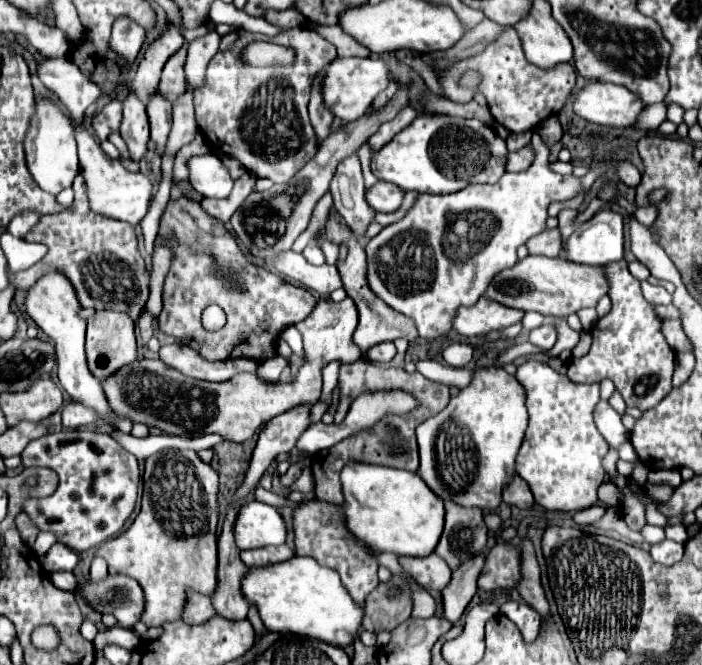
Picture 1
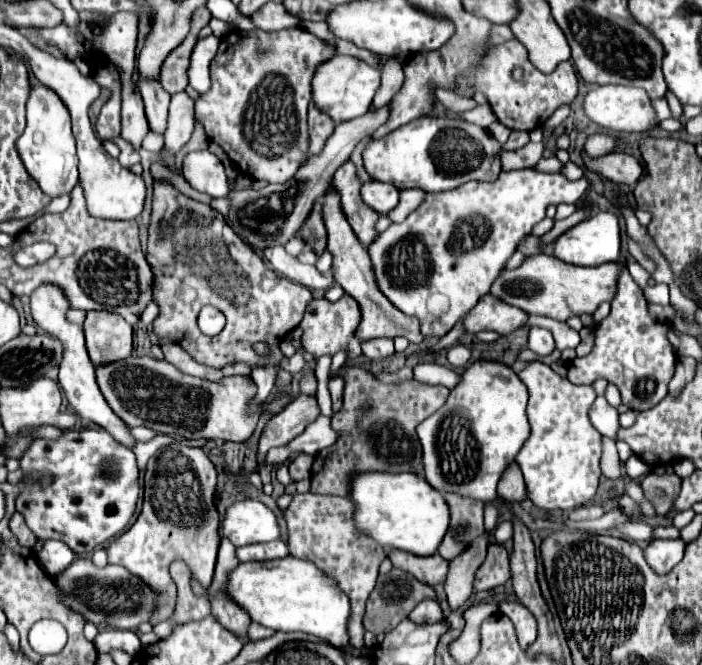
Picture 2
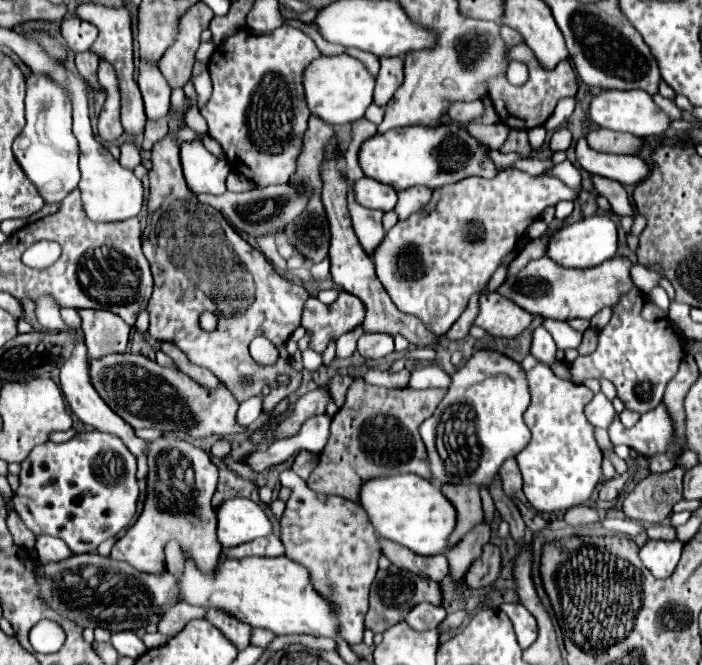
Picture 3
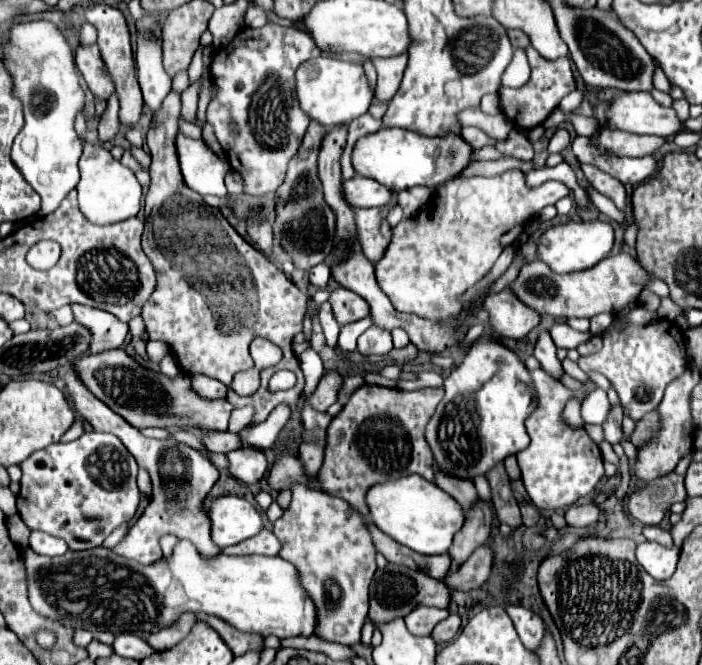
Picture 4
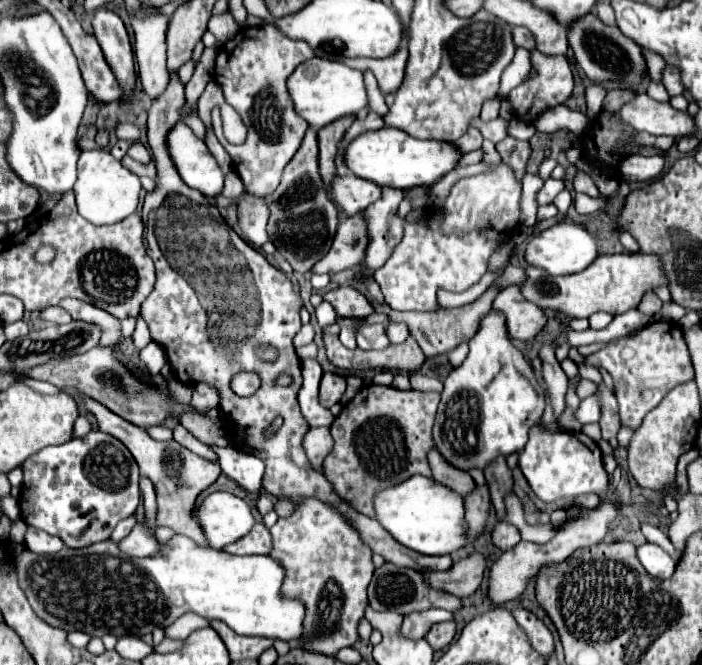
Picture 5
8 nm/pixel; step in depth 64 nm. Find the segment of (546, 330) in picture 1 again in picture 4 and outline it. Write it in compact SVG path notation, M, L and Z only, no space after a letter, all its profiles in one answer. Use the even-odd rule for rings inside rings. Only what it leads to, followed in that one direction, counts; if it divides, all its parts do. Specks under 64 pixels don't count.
M540 332L536 348L534 348L534 356L540 362L540 366L546 368L546 372L550 376L554 376L554 378L562 376L562 366L560 366L560 360L556 358L556 346L548 332Z

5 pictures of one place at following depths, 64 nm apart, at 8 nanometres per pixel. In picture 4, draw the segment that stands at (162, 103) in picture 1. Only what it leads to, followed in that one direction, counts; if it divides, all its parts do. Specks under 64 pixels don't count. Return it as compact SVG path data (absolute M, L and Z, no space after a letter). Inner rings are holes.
M138 34L136 70L144 104L152 114L156 114L162 108L162 100L170 94L172 80L162 68L162 48L154 42L154 38L150 38L150 34Z

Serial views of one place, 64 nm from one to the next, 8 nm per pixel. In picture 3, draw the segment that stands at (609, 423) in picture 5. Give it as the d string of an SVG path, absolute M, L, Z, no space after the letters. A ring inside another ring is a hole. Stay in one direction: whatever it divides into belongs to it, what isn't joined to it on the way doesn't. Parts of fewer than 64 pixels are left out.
M666 404L656 406L654 410L640 416L634 428L624 428L616 416L610 430L610 440L614 446L626 444L638 454L650 458L656 452L662 454L670 448L670 442L676 440L676 424L666 408Z

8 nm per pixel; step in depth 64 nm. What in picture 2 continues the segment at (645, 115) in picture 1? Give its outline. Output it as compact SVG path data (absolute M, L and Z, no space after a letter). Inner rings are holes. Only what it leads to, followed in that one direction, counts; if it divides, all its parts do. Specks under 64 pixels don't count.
M660 98L660 100L654 100L652 102L654 104L654 112L656 112L656 124L660 124L662 120L666 120L666 118L670 118L672 114L670 114L670 108L668 108L668 102L666 102L666 98Z

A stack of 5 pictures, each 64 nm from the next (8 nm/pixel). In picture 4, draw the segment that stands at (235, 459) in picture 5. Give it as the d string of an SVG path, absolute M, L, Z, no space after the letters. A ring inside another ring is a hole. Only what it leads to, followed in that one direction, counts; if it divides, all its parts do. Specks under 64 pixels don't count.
M238 448L228 454L230 474L244 484L258 482L266 472L266 452L254 448Z

